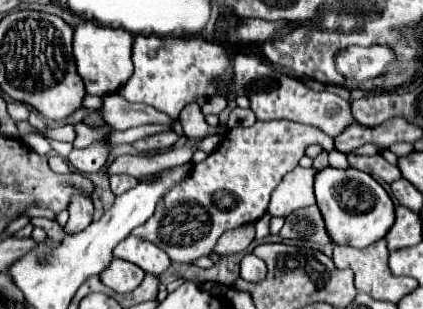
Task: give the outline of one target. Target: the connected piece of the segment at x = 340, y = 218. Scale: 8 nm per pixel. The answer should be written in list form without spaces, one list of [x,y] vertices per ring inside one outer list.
[[[324,167],[316,173],[314,193],[316,193],[316,205],[326,223],[326,231],[334,243],[368,247],[374,241],[382,239],[392,225],[394,203],[390,195],[372,175],[364,171],[352,167],[348,169]]]

